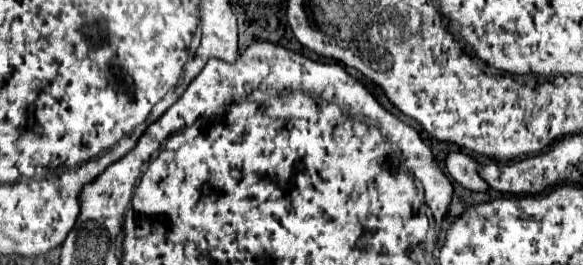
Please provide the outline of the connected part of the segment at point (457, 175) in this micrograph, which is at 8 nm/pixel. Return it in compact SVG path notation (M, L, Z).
M452 152L448 154L446 158L446 168L448 168L448 174L458 182L462 184L464 188L468 190L474 190L474 192L486 192L490 186L486 184L486 180L482 180L480 176L480 162L474 160L472 156L464 154L464 152Z

